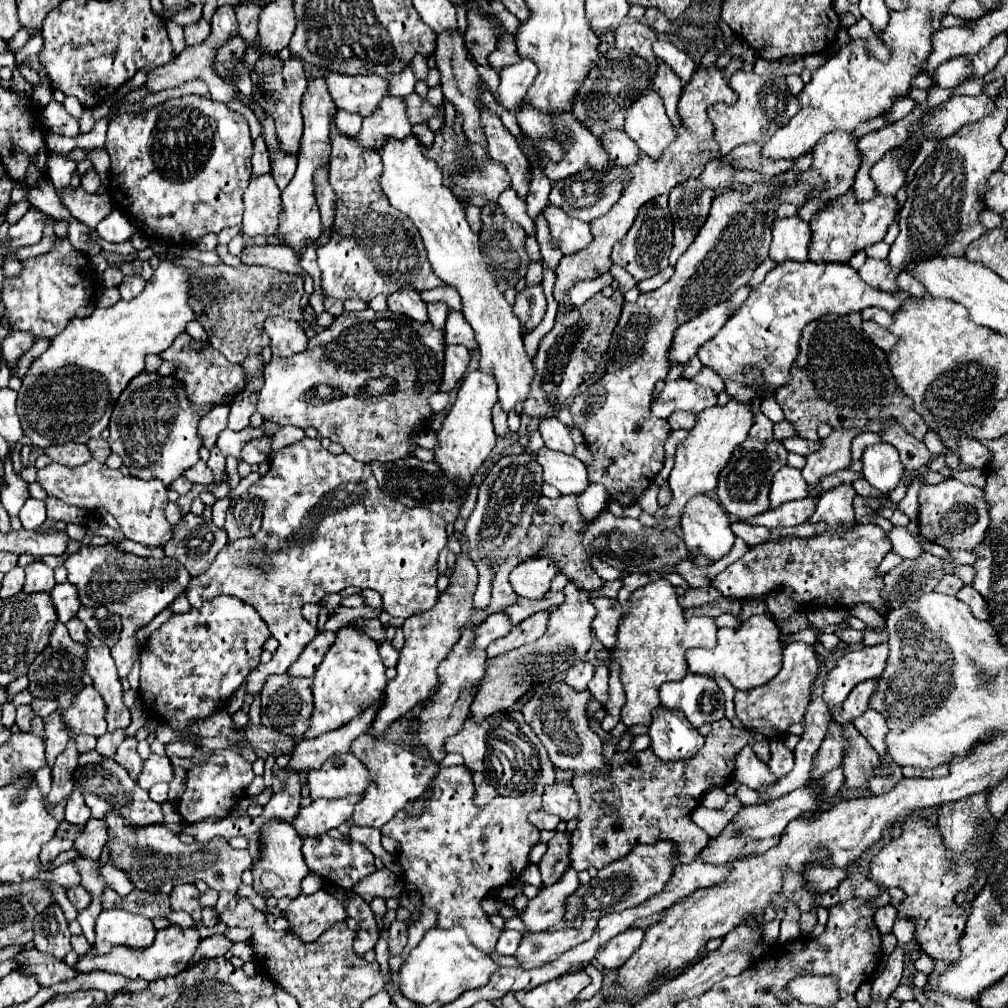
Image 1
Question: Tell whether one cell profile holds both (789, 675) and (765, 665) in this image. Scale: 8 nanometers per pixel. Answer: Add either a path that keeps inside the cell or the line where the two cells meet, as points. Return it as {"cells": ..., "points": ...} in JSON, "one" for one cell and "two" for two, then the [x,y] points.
{"cells":"two","points":[[737,690],[748,691],[749,689],[755,689],[755,687],[766,685],[773,677],[776,677],[782,667],[782,648]]}

